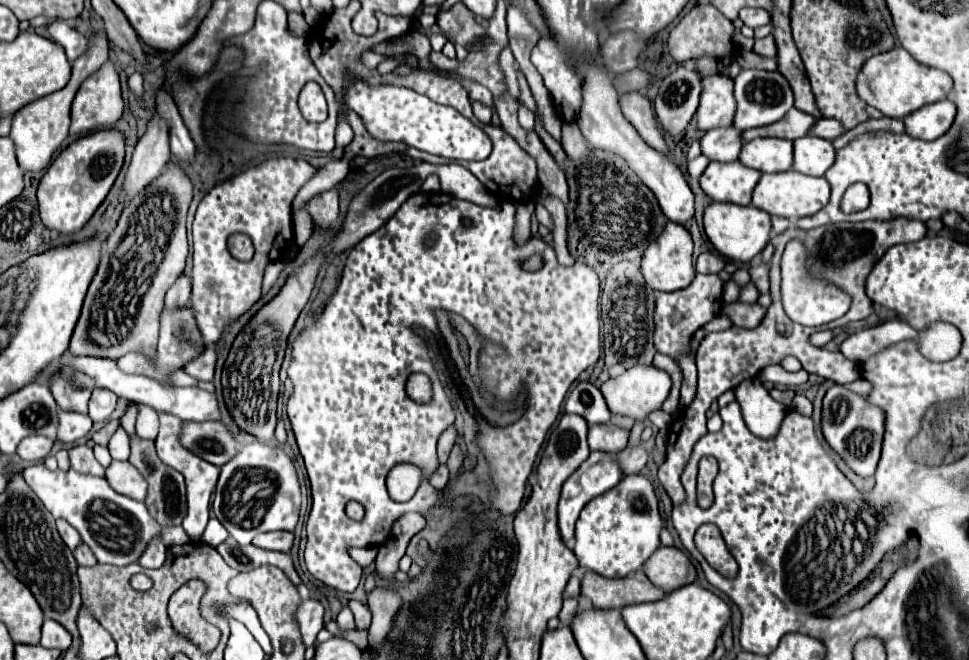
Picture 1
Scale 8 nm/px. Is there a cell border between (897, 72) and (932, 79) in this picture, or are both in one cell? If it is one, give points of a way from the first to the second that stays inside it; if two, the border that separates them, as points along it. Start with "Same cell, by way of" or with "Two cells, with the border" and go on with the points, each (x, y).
Same cell, by way of (916, 72)

